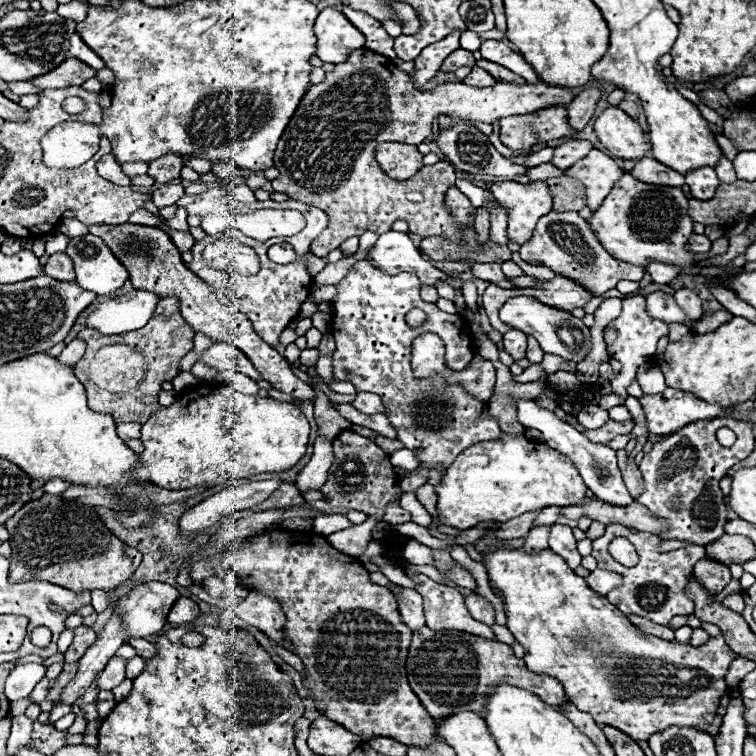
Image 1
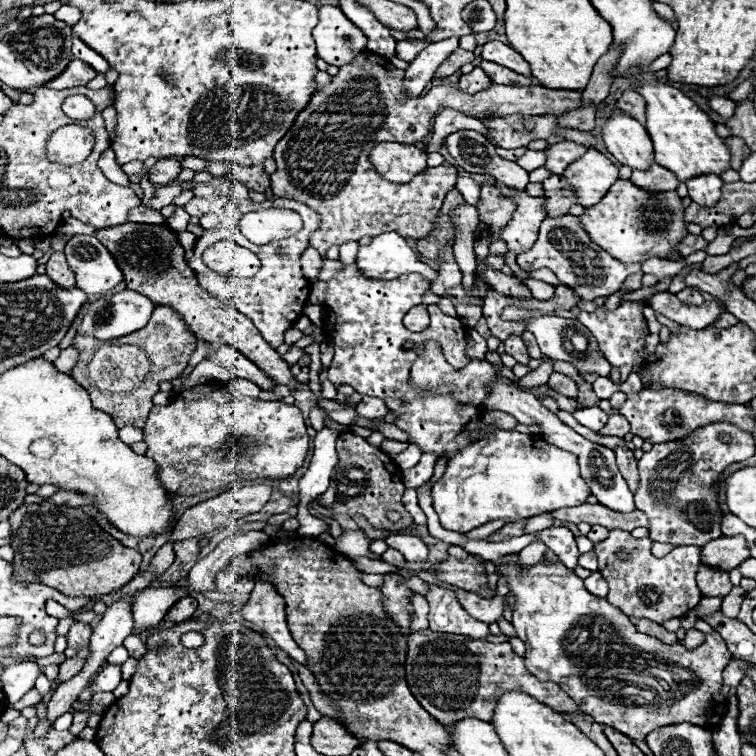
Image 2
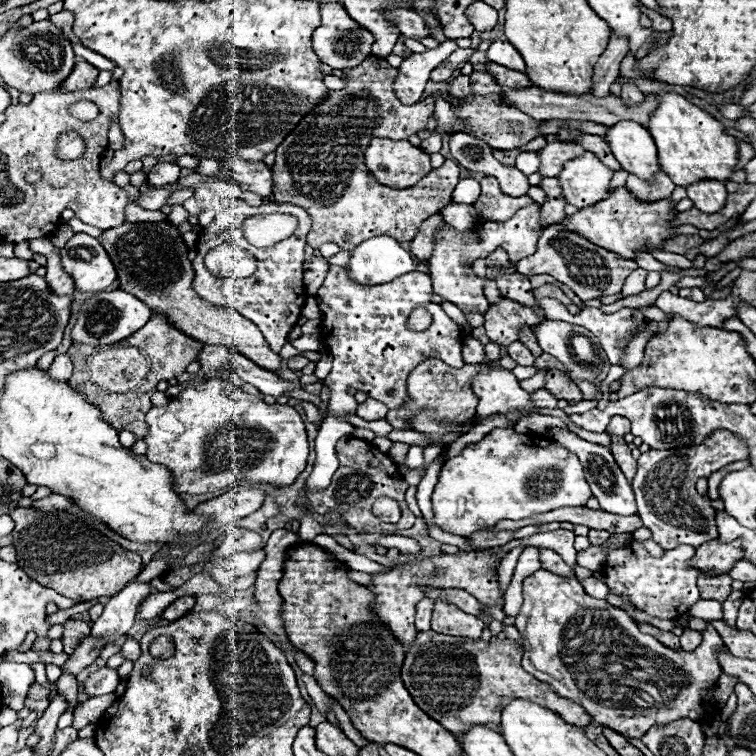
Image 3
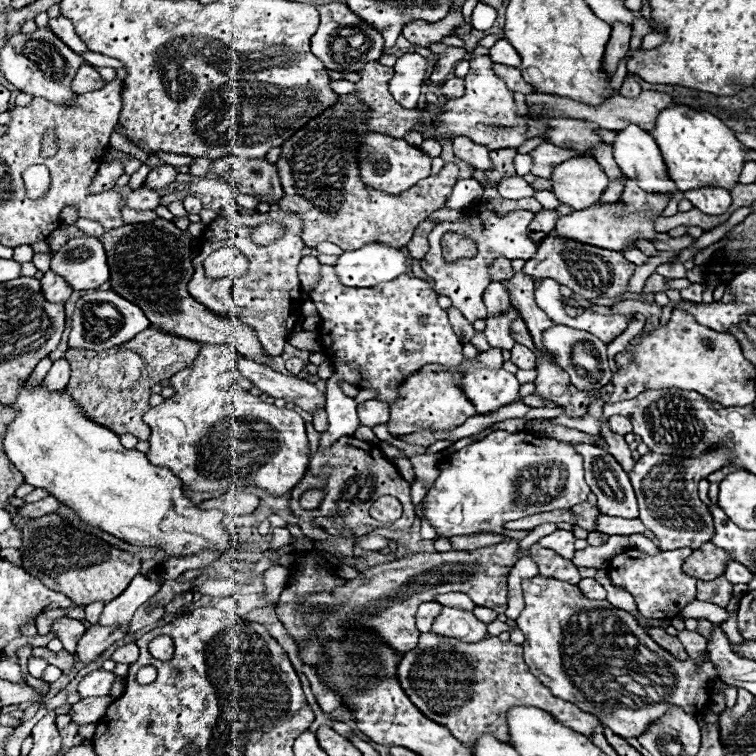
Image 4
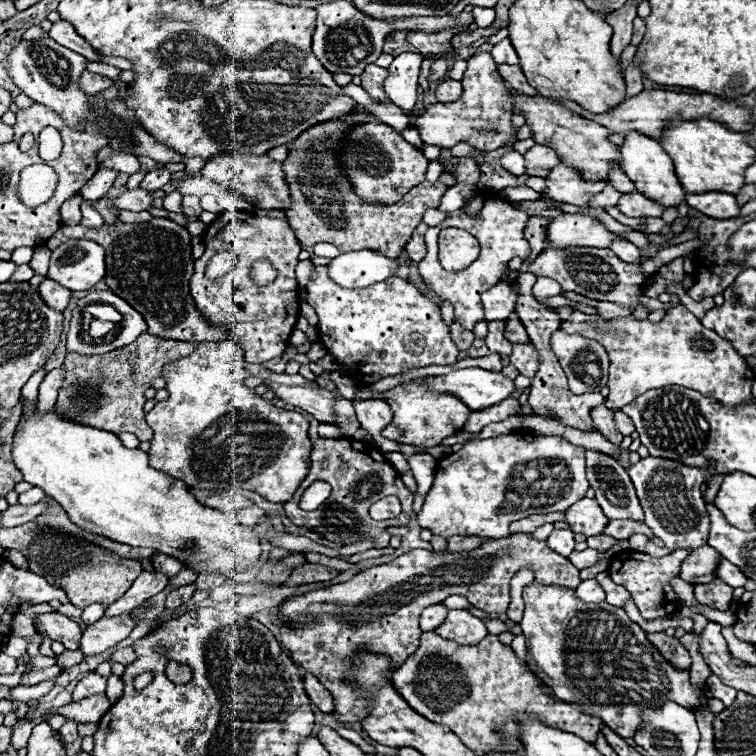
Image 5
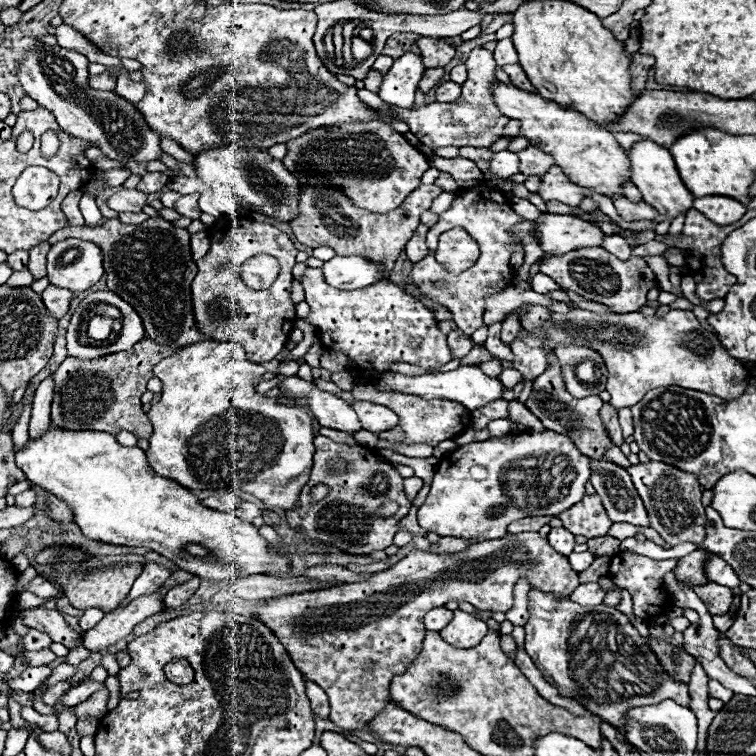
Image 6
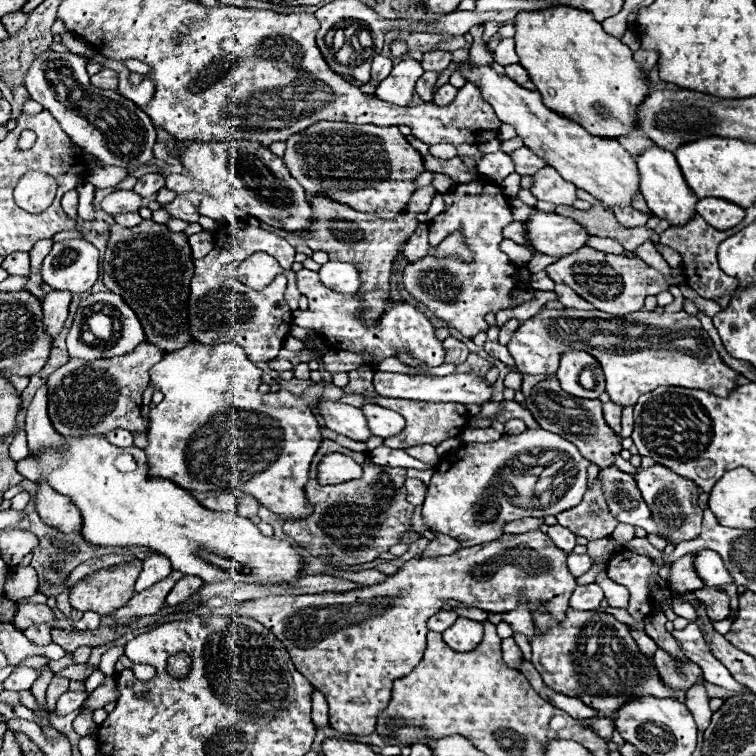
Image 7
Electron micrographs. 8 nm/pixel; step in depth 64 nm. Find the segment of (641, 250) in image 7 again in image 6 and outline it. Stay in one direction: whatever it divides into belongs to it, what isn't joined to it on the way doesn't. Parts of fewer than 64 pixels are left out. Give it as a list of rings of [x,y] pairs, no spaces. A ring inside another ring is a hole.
[[[660,255],[644,257],[646,263],[656,274],[656,279],[662,290],[675,294],[677,297],[684,297],[680,288],[675,289],[669,281],[670,267],[665,258]]]

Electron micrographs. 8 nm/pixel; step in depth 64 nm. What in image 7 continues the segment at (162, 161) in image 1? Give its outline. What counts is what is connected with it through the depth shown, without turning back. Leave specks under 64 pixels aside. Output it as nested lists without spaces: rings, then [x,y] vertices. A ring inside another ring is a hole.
[[[144,174],[142,178],[138,178],[138,182],[132,190],[138,192],[142,198],[148,198],[148,196],[156,194],[160,188],[164,188],[164,176],[162,174]]]

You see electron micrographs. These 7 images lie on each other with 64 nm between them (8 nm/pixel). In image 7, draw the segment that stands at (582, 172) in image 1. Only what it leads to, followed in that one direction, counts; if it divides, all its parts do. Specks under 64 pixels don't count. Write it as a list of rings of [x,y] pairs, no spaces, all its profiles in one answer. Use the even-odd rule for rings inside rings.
[[[546,166],[542,168],[542,172],[536,172],[534,176],[534,184],[530,188],[530,192],[542,200],[542,202],[552,202],[552,204],[566,204],[570,206],[576,200],[576,186],[562,180],[560,174]]]

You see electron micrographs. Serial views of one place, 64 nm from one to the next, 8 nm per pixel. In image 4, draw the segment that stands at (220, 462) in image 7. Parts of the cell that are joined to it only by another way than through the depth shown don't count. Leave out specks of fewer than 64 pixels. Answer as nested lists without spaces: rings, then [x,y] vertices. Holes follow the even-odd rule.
[[[202,344],[196,360],[192,364],[188,364],[186,368],[182,368],[180,372],[176,372],[172,378],[170,378],[170,386],[174,388],[174,396],[164,400],[162,404],[154,406],[152,410],[148,410],[144,414],[144,422],[150,426],[152,430],[152,436],[150,436],[150,450],[146,452],[148,460],[154,464],[154,466],[162,466],[162,468],[168,468],[172,470],[174,476],[178,476],[182,482],[184,482],[184,488],[186,490],[192,490],[192,492],[212,492],[212,490],[222,490],[222,488],[232,488],[232,486],[246,486],[246,478],[262,488],[262,490],[268,490],[270,494],[274,496],[284,496],[288,494],[298,482],[300,478],[304,476],[306,468],[308,468],[308,456],[310,456],[310,448],[308,448],[308,438],[306,438],[306,428],[304,428],[304,418],[300,414],[296,414],[294,410],[288,410],[288,408],[276,408],[272,404],[266,404],[264,400],[260,400],[258,396],[252,396],[248,390],[240,388],[236,384],[236,378],[240,376],[238,372],[238,366],[234,364],[234,360],[238,360],[238,352],[232,344]]]

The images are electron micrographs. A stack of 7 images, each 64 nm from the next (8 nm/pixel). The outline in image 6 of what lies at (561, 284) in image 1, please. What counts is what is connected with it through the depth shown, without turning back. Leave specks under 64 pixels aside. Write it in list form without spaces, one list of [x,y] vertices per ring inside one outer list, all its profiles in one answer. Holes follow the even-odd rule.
[[[500,322],[498,324],[490,324],[488,326],[488,338],[484,342],[484,348],[498,360],[508,360],[512,362],[514,360],[514,354],[512,350],[500,342]]]

